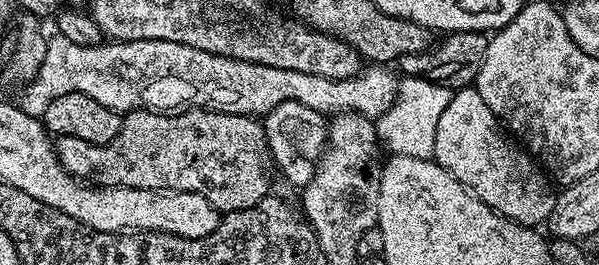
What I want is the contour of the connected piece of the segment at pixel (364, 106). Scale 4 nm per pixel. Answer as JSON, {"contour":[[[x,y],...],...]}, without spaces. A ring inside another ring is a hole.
{"contour":[[[54,35],[49,38],[40,71],[21,90],[20,107],[28,115],[41,119],[44,111],[48,111],[48,103],[52,103],[52,99],[60,99],[60,95],[83,93],[96,99],[96,103],[104,103],[104,107],[119,115],[133,113],[136,109],[148,109],[151,113],[210,109],[214,113],[235,113],[258,119],[272,111],[272,107],[280,107],[280,103],[295,101],[304,103],[304,107],[312,107],[312,111],[323,115],[359,113],[362,117],[377,119],[381,113],[388,111],[388,107],[392,107],[398,94],[399,78],[393,77],[386,69],[389,68],[374,63],[363,68],[355,77],[333,81],[320,75],[304,75],[304,71],[288,71],[257,65],[255,61],[239,61],[237,57],[222,57],[218,53],[209,53],[191,45],[164,39],[114,41],[96,47],[80,47],[80,43],[72,43],[72,39]]]}

